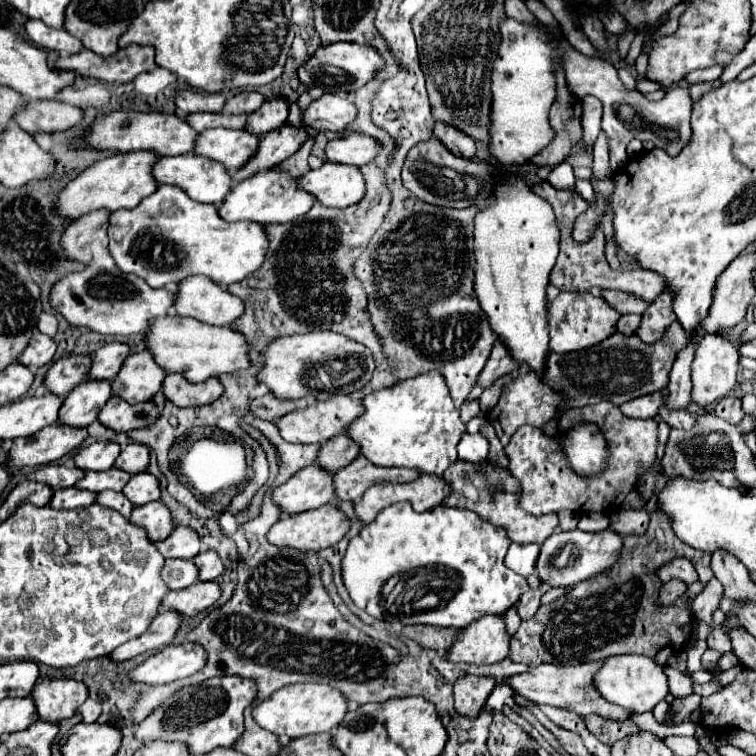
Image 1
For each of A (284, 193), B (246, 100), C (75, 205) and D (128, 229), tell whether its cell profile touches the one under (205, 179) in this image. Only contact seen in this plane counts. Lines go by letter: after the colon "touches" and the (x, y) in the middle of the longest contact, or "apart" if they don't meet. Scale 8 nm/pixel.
A: touches (228, 194)
B: apart
C: touches (153, 173)
D: touches (186, 193)

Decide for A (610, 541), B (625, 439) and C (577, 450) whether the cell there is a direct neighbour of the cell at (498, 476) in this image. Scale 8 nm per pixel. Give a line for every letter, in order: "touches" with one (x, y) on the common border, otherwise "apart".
A: touches (548, 536)
B: touches (522, 494)
C: apart

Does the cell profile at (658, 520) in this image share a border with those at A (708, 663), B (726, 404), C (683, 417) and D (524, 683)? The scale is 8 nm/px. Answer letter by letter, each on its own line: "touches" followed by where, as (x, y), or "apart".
A: apart
B: apart
C: apart
D: touches (566, 664)

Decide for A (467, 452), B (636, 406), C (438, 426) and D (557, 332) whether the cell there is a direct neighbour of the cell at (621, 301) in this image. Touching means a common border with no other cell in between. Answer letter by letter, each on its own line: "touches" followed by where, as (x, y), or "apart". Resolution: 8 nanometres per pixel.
A: apart
B: apart
C: apart
D: touches (611, 305)

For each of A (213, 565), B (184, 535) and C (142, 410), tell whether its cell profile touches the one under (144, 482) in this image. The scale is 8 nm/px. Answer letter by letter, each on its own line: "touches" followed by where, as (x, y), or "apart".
A: apart
B: apart
C: apart

